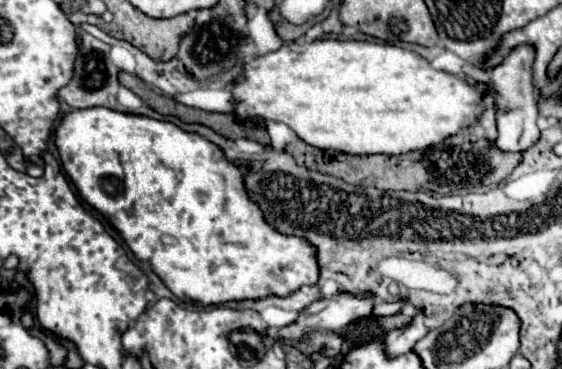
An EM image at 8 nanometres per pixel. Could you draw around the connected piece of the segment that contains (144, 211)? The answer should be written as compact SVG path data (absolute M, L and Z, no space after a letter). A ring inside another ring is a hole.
M91 107L75 109L63 117L55 131L55 145L63 169L79 195L109 219L129 249L139 259L149 261L151 269L179 299L191 299L207 307L241 299L265 299L269 295L287 297L303 285L319 281L317 249L305 237L283 235L269 225L259 205L245 191L249 167L233 165L223 149L205 137L183 131L169 121ZM143 173L147 173L147 187L141 187Z

